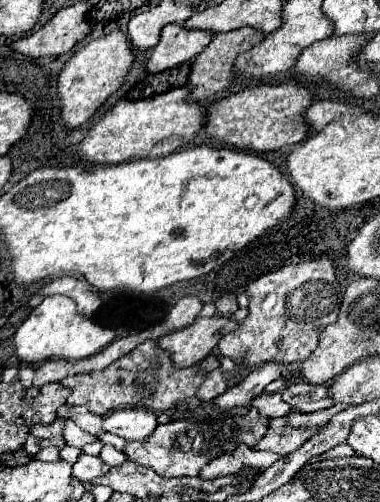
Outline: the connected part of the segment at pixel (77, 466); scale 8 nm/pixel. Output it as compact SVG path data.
M82 453L82 455L78 457L78 461L74 463L74 473L72 473L72 475L74 475L76 479L80 479L82 483L88 483L88 481L92 481L92 479L104 475L108 469L110 469L110 467L108 467L100 457L92 457L92 455Z

